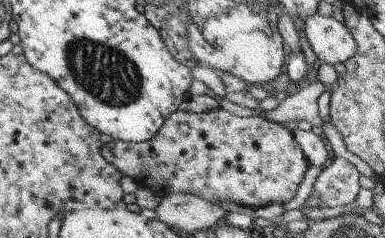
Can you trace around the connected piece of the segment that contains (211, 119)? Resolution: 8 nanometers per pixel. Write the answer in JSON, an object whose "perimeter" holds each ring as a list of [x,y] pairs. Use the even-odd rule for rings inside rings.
{"perimeter":[[[219,108],[200,113],[190,113],[186,112],[186,110],[172,112],[172,114],[164,118],[162,125],[158,128],[158,132],[156,132],[148,141],[130,143],[112,139],[108,142],[108,144],[100,146],[100,156],[102,156],[108,164],[112,164],[112,166],[114,166],[114,168],[122,174],[122,176],[126,176],[134,180],[134,183],[136,183],[136,186],[138,187],[141,186],[150,188],[156,196],[163,197],[166,196],[166,194],[176,194],[176,192],[182,192],[182,194],[192,194],[192,196],[204,198],[204,200],[208,200],[208,202],[216,204],[216,206],[220,206],[217,201],[223,199],[228,202],[233,202],[244,207],[255,209],[270,204],[281,206],[284,203],[290,202],[296,194],[296,190],[305,171],[309,167],[302,150],[300,150],[300,146],[298,146],[298,144],[296,144],[293,140],[293,135],[287,128],[280,124],[265,120],[262,116],[259,116],[259,114],[256,116],[240,117],[234,114],[229,114],[225,110],[221,110]]]}

